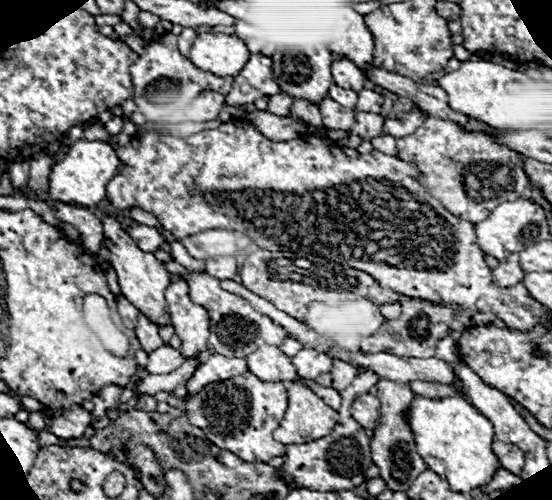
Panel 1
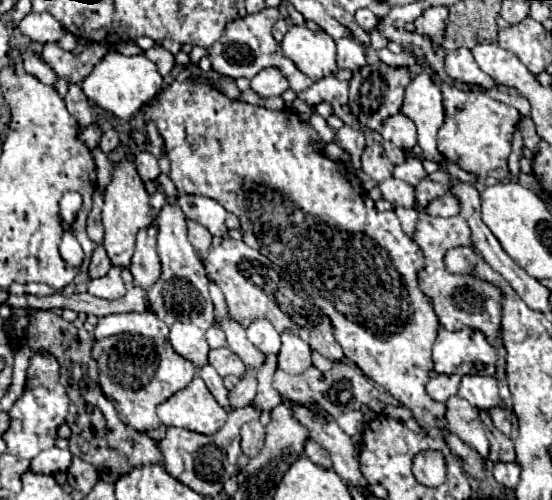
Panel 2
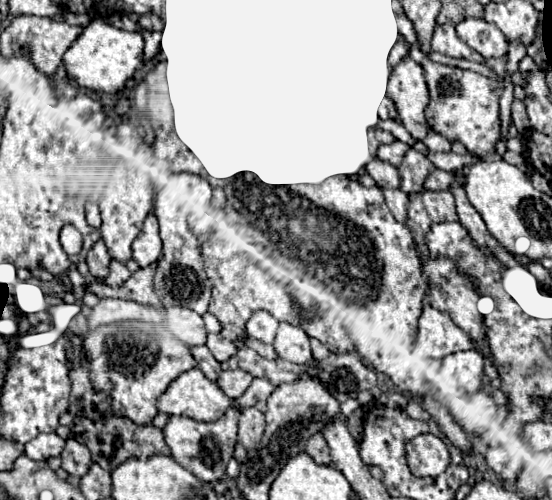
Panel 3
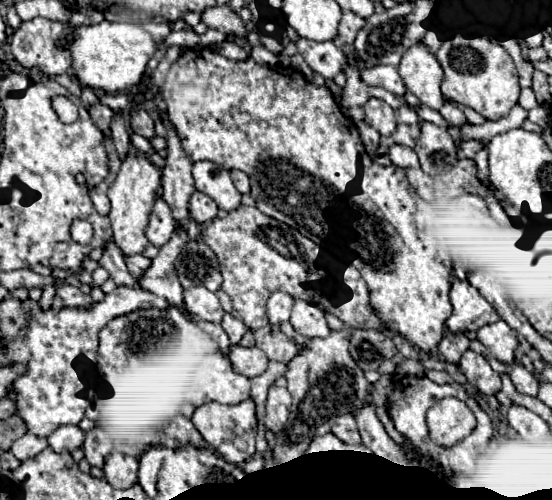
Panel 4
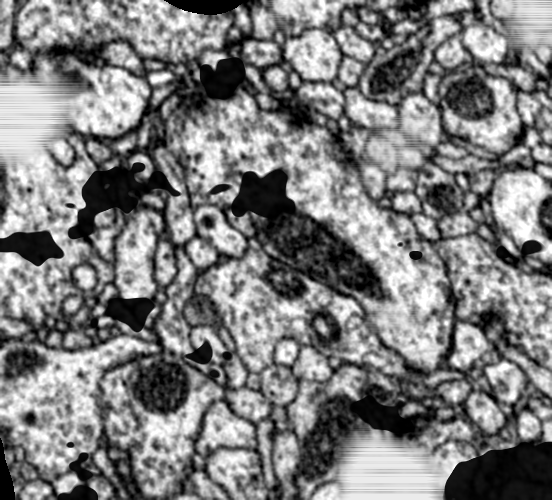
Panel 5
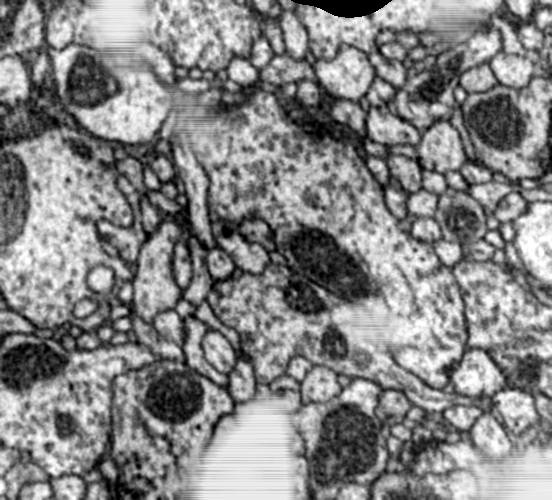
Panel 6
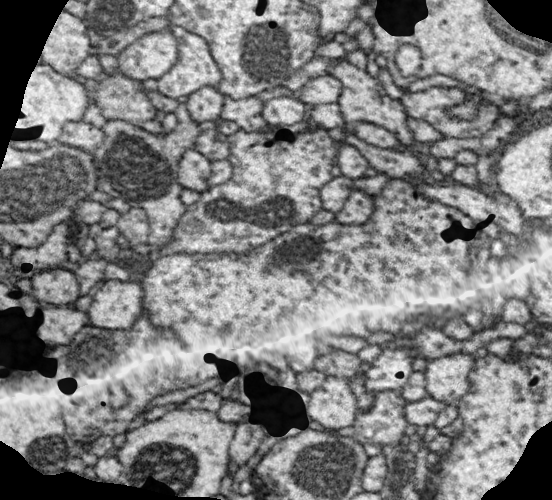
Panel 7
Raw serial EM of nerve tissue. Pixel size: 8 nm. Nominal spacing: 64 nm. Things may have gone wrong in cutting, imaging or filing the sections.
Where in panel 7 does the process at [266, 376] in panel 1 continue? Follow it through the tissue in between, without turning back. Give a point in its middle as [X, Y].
[277, 112]

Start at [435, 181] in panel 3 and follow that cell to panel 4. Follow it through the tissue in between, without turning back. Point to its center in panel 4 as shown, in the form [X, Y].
[468, 150]

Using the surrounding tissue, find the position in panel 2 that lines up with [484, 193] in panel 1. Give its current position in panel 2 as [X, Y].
[463, 307]

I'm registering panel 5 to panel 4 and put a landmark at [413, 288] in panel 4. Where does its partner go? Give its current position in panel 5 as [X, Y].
[418, 329]

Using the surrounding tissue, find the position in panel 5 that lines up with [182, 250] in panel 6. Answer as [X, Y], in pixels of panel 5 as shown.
[164, 242]

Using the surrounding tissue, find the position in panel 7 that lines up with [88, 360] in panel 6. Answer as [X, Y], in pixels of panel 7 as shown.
[347, 1]

